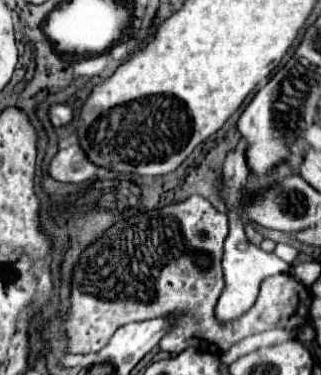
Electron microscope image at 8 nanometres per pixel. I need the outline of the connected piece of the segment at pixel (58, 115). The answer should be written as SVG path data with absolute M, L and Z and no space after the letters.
M52 103L48 109L48 117L52 121L54 127L62 127L72 123L72 109L68 105L60 105L60 103Z

